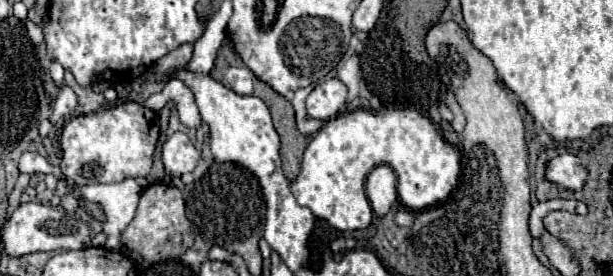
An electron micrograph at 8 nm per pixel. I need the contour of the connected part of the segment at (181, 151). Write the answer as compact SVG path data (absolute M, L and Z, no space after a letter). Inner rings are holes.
M173 133L163 145L163 165L165 165L167 175L171 177L181 177L183 173L191 173L197 167L199 159L201 159L201 153L195 149L195 145L185 133Z

